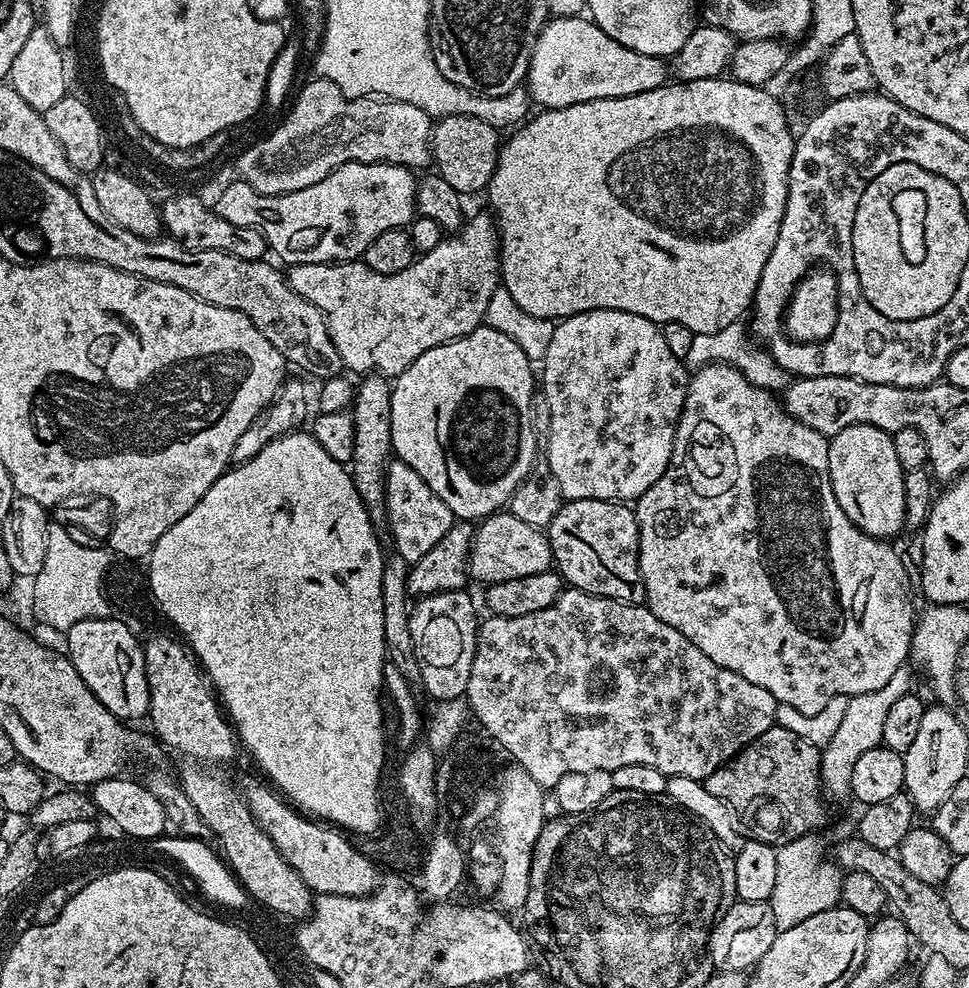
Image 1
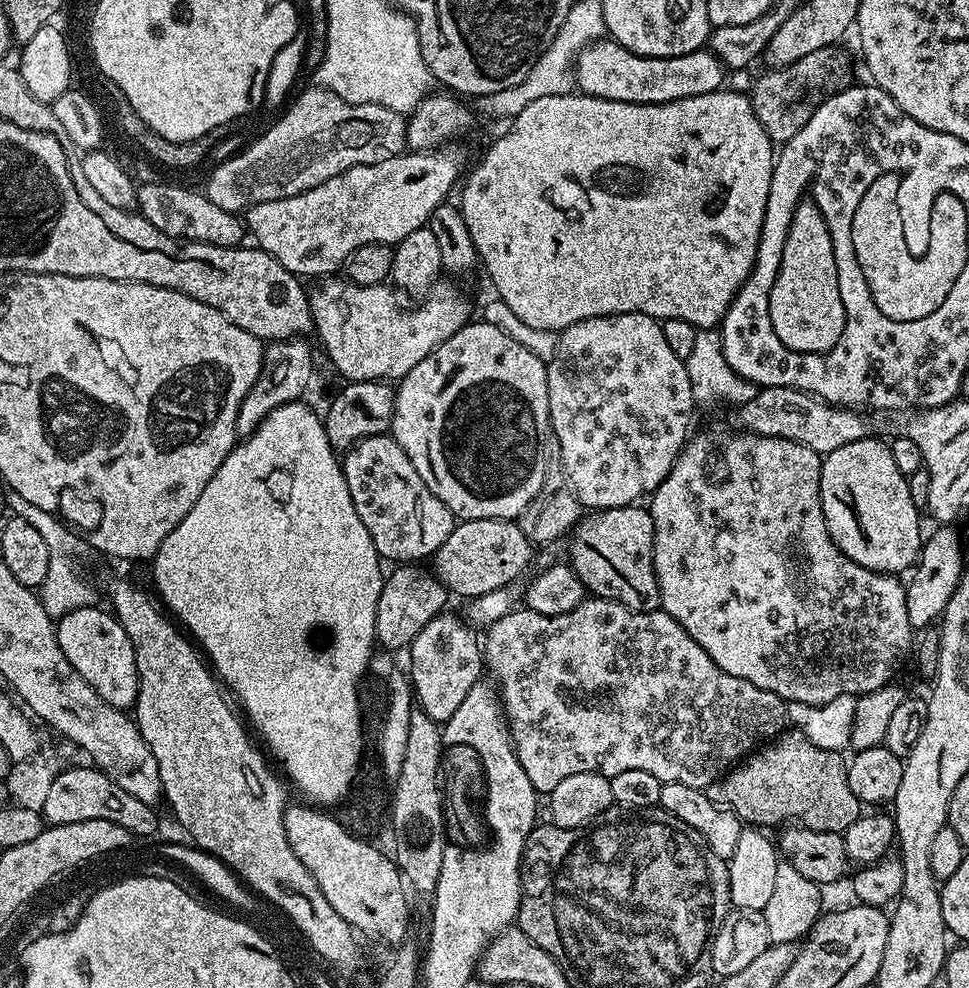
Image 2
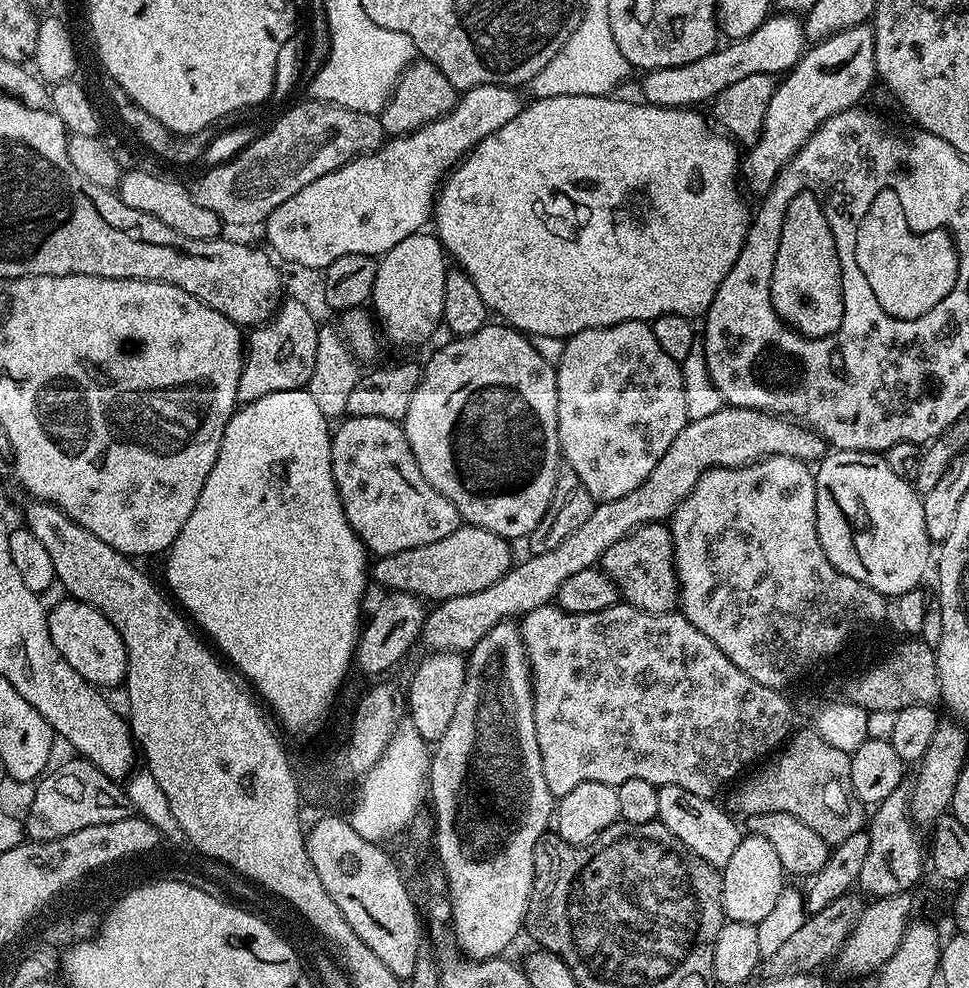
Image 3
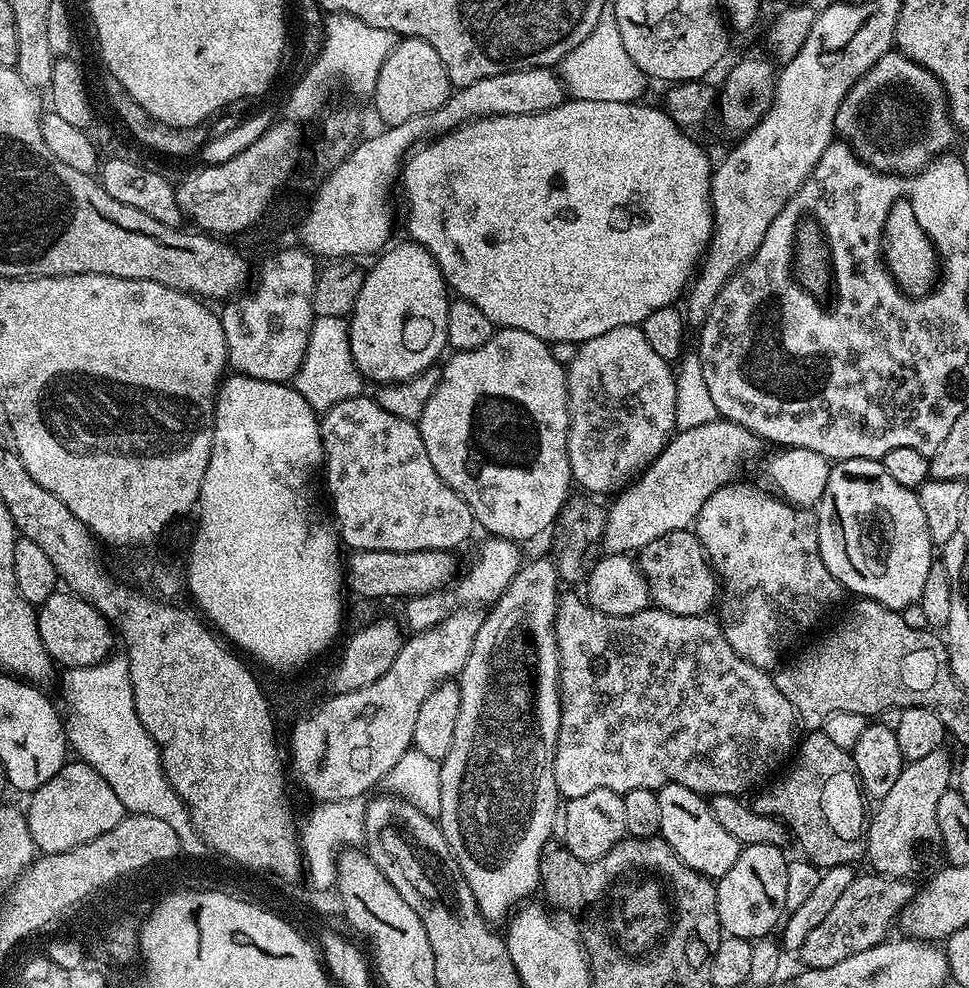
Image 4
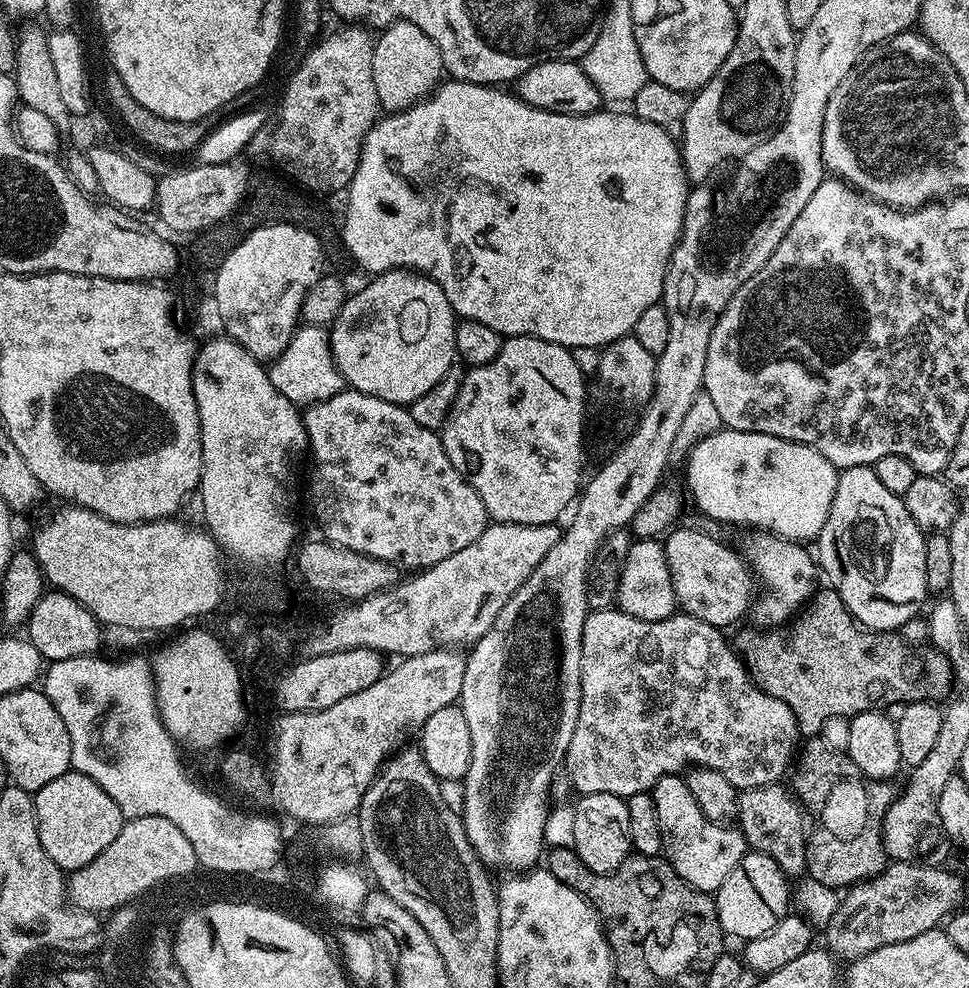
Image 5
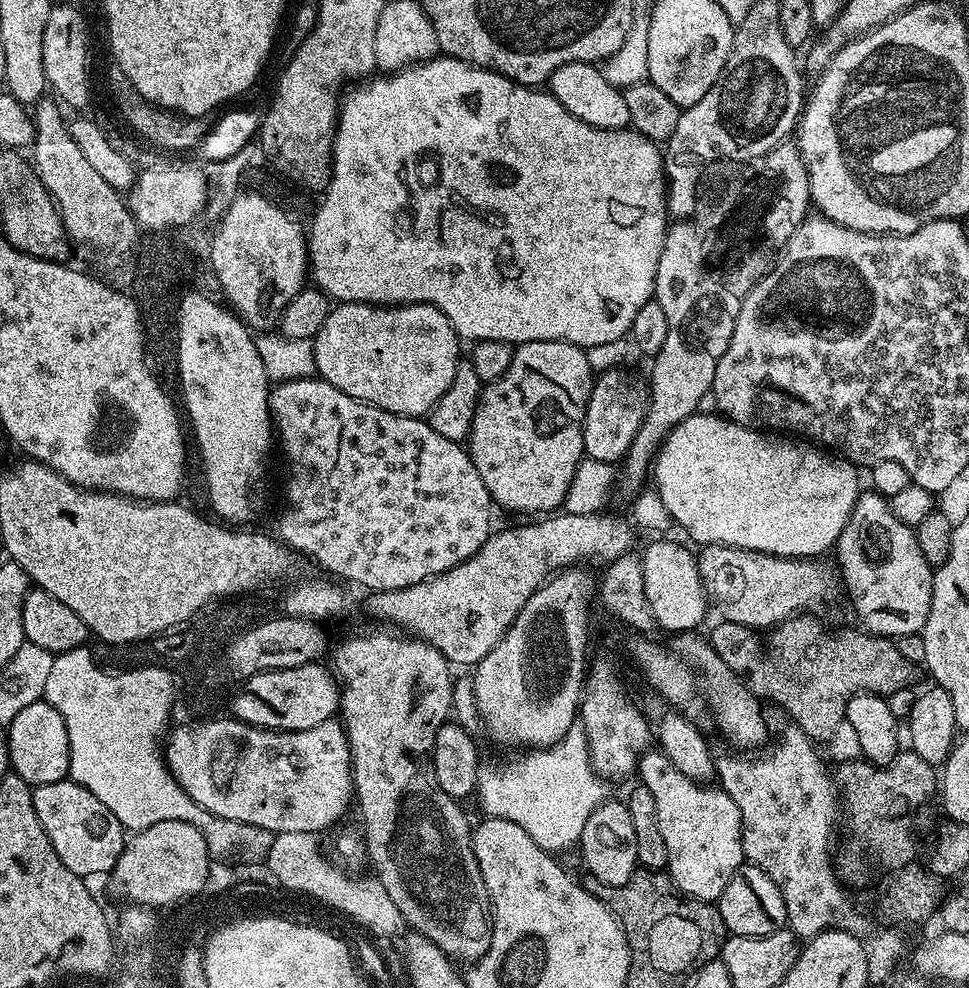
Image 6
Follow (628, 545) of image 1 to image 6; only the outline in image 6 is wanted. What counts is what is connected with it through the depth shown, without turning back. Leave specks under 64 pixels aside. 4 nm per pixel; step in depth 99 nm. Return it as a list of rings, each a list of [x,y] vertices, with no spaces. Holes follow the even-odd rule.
[[[709,544],[699,551],[696,565],[709,601],[720,607],[723,619],[747,628],[771,630],[792,616],[820,614],[827,604],[842,596],[839,571],[831,563],[819,564],[816,558],[771,556],[725,544]]]

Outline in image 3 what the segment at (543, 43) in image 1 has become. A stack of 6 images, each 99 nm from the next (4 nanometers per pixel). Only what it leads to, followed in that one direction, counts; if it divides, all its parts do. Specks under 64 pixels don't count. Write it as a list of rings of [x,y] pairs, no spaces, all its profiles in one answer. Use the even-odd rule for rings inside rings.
[[[779,13],[771,15],[760,24],[758,30],[752,31],[746,39],[731,41],[728,47],[718,46],[710,54],[700,58],[697,62],[686,63],[683,66],[651,69],[642,82],[643,99],[650,104],[663,108],[684,108],[696,106],[698,102],[709,103],[727,86],[740,82],[743,78],[752,74],[770,73],[779,75],[787,73],[803,55],[806,48],[806,37],[801,19],[791,13]]]

